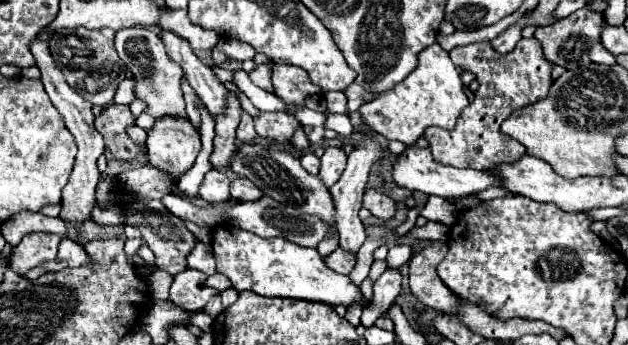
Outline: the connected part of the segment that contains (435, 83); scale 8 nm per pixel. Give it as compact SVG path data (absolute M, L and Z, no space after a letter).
M433 44L419 54L419 64L415 72L411 72L395 88L363 104L359 108L359 114L363 122L377 134L385 136L387 140L399 140L411 146L425 134L429 126L439 126L447 130L455 128L457 118L461 116L467 104L469 100L463 92L459 70L453 66L447 52L443 52L443 48L437 48L437 44Z

